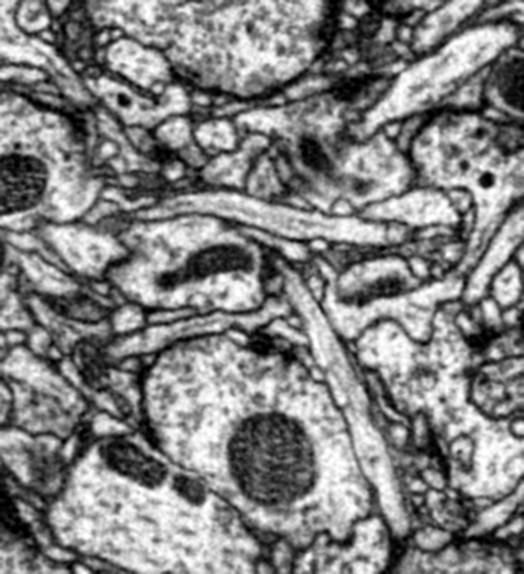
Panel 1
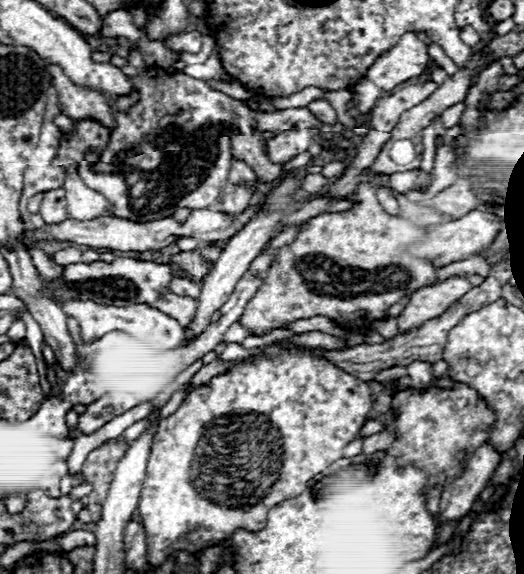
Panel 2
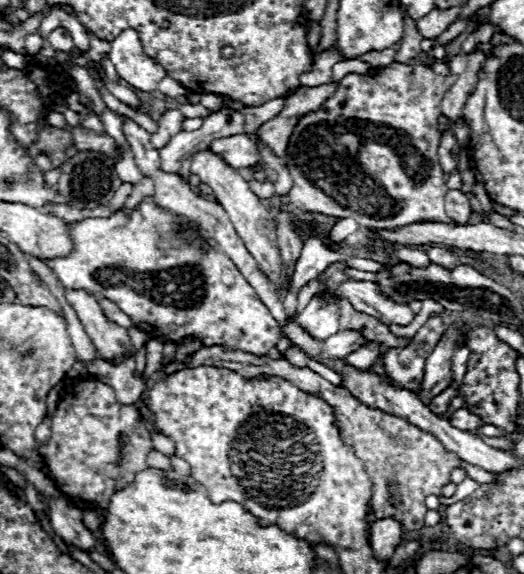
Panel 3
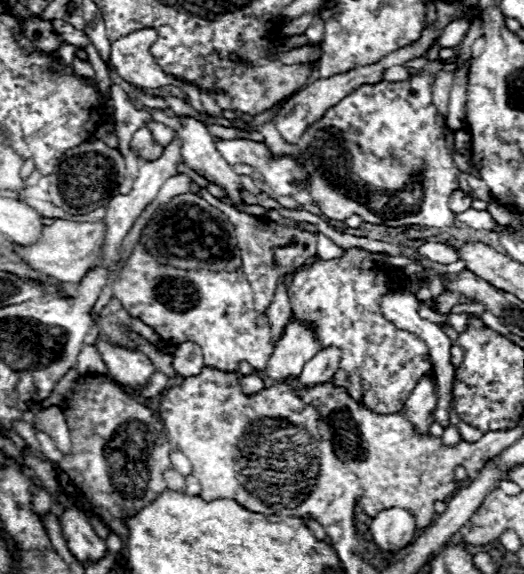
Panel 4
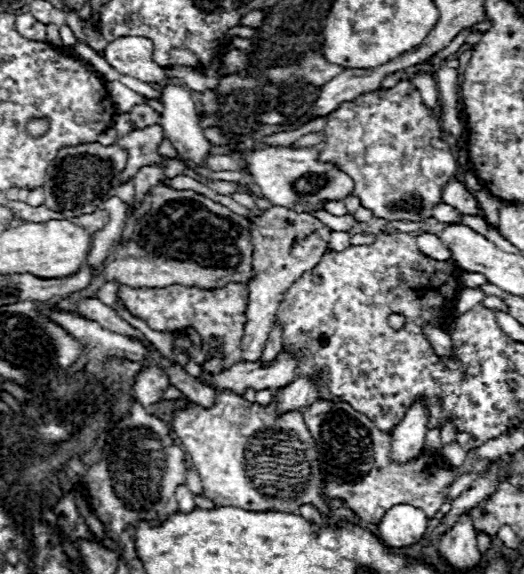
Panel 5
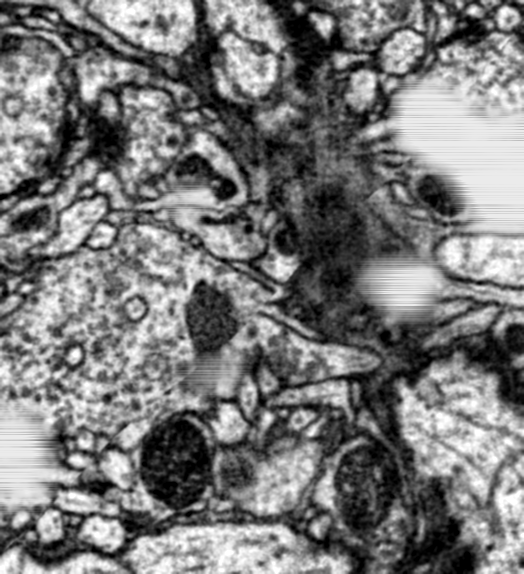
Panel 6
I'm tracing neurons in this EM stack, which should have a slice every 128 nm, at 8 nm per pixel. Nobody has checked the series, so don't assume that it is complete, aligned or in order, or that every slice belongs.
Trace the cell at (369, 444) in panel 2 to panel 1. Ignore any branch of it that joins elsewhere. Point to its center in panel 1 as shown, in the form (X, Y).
(102, 425)

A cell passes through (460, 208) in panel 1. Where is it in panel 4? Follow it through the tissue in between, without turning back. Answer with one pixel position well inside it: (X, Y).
(459, 202)

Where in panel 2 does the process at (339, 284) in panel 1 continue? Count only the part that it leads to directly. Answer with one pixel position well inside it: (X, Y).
(126, 282)

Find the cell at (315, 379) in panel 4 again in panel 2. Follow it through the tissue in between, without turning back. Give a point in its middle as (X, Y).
(157, 330)

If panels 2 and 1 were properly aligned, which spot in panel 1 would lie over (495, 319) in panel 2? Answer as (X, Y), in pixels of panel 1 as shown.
(17, 319)

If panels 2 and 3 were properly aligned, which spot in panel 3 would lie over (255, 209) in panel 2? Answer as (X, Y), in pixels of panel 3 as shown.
(257, 209)

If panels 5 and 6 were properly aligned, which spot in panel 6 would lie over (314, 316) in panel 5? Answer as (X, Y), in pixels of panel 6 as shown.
(218, 307)

